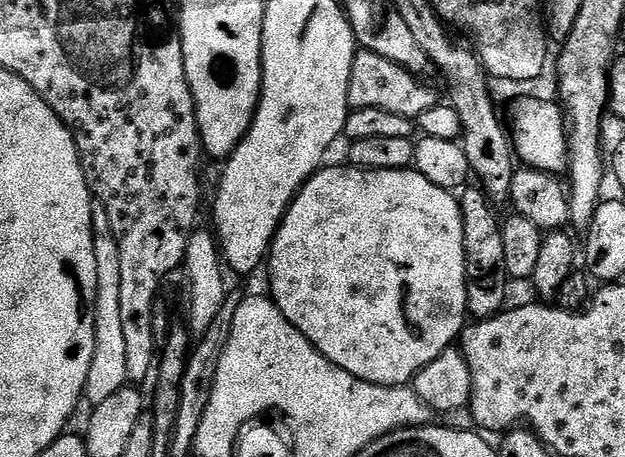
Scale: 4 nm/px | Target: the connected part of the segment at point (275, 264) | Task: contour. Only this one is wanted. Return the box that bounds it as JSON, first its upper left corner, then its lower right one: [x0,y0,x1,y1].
[266,167,469,386]

